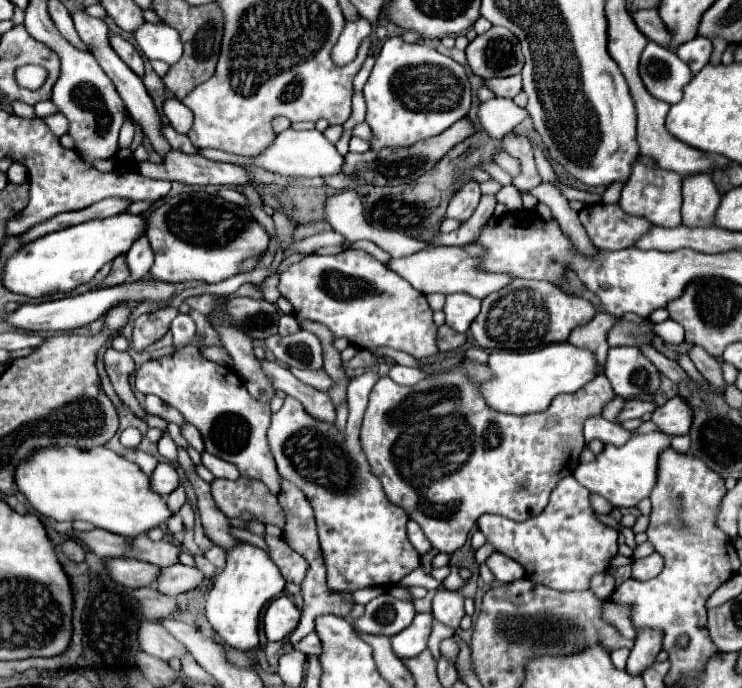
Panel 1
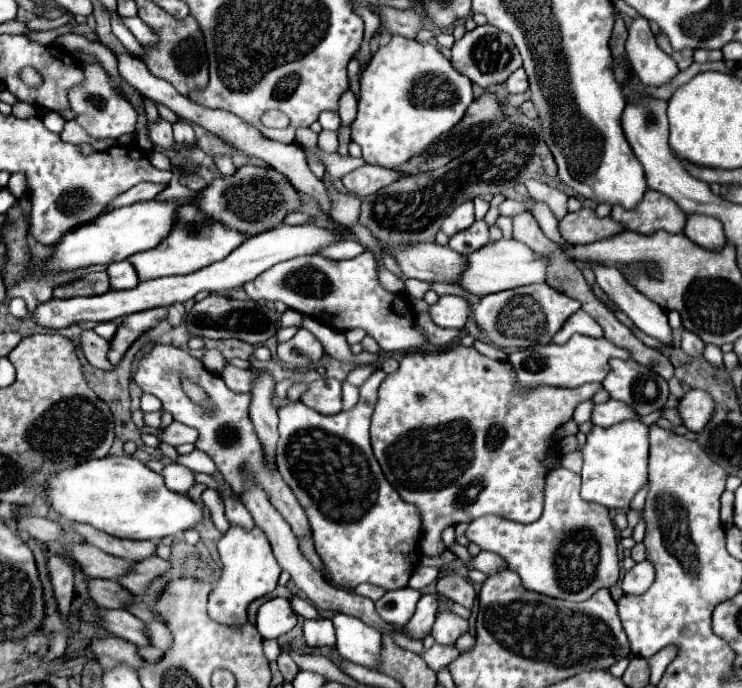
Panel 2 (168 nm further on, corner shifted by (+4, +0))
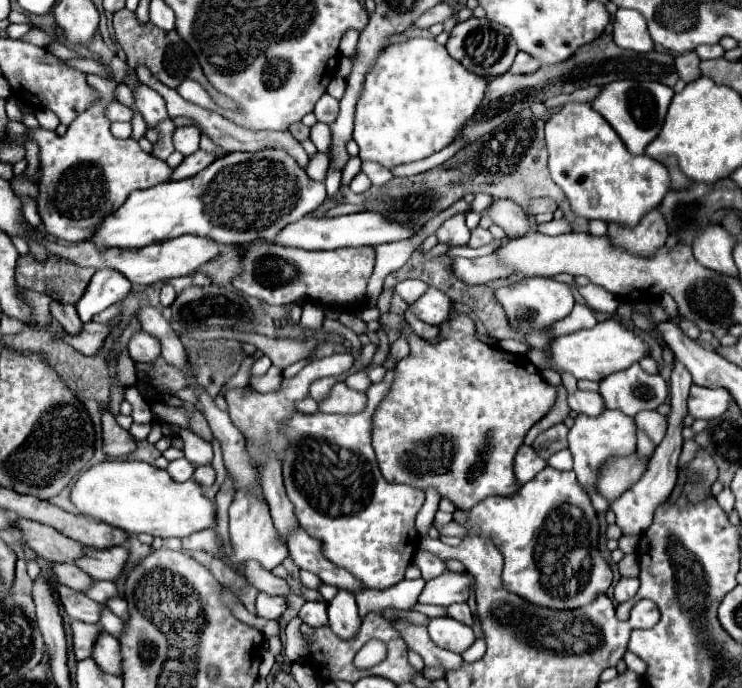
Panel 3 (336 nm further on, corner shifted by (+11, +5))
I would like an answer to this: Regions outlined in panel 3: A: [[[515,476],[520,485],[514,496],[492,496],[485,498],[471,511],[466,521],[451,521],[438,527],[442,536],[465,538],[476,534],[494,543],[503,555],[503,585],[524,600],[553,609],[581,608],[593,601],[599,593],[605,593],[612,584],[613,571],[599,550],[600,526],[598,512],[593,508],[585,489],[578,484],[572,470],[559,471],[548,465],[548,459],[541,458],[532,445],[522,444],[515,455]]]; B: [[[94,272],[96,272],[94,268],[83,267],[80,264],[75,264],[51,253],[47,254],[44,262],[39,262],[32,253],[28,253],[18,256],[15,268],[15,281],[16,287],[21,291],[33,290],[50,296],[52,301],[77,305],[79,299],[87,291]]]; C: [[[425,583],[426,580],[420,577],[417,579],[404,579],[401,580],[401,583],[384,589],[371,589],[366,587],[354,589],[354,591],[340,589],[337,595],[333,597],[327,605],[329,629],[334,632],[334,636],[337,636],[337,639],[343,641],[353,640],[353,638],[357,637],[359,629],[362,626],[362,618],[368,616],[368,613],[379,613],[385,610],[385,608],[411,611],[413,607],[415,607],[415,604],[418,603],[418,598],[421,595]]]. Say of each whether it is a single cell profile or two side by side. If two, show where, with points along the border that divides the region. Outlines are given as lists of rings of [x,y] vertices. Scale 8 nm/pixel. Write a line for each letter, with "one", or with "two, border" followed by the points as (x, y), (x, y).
A: two, border (547, 464), (529, 481), (520, 485)
B: one
C: two, border (352, 591), (351, 593), (361, 618)

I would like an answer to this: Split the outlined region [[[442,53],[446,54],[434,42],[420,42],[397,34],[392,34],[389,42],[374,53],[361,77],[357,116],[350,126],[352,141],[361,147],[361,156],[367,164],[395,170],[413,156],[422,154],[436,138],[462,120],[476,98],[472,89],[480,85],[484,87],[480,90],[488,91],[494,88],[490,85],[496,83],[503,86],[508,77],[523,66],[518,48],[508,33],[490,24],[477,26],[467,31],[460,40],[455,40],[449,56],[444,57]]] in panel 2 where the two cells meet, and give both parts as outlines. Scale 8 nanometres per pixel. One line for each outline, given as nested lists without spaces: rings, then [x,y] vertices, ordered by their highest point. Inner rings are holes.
[[[486,24],[475,27],[474,30],[467,31],[460,40],[455,40],[449,52],[451,63],[455,69],[466,77],[469,77],[474,84],[474,87],[478,88],[478,85],[482,91],[488,91],[494,87],[490,85],[496,85],[500,83],[500,86],[505,84],[508,77],[523,66],[523,60],[518,51],[518,48],[512,42],[512,39],[505,31],[500,31],[493,25]]]
[[[392,34],[389,42],[374,53],[361,77],[357,116],[350,126],[352,141],[361,147],[361,156],[367,164],[392,170],[401,167],[456,126],[475,101],[471,79],[461,75],[452,65],[450,56],[444,57],[442,53],[446,54],[434,42],[420,42],[397,34]]]

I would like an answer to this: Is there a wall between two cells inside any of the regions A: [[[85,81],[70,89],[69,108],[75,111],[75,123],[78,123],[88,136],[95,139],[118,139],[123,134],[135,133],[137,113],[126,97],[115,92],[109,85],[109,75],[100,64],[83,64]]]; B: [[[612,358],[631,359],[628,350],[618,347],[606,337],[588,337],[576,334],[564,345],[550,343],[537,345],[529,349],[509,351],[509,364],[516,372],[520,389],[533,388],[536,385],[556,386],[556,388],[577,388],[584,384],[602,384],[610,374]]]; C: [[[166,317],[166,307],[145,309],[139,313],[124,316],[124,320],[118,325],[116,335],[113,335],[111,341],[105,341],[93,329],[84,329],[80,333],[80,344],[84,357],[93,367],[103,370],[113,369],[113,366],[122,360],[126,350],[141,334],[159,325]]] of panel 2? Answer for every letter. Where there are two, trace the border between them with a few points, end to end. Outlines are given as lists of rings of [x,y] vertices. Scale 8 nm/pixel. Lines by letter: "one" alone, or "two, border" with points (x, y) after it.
A: one
B: one
C: two, border (109, 341), (106, 356), (113, 365)

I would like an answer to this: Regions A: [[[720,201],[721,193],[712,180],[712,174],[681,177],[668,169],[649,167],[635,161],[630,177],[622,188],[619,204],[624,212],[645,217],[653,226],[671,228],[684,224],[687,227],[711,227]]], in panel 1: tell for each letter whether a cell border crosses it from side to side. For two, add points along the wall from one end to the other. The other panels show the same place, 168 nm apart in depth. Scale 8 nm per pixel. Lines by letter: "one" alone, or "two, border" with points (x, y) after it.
A: two, border (683, 177), (681, 179), (681, 223)

